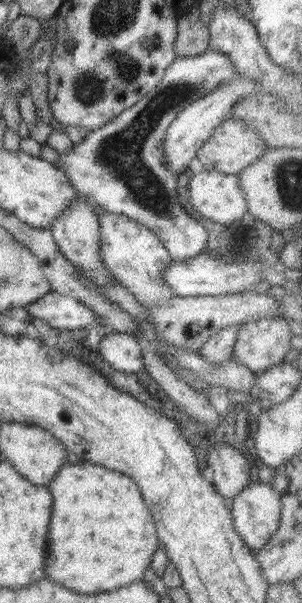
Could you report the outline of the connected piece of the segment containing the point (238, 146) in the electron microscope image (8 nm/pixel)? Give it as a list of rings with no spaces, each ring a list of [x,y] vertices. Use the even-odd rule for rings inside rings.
[[[230,117],[213,130],[209,139],[197,150],[196,157],[199,158],[205,170],[237,176],[250,163],[260,158],[266,149],[268,149],[266,143],[253,128]]]

